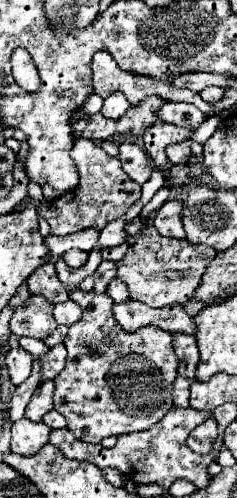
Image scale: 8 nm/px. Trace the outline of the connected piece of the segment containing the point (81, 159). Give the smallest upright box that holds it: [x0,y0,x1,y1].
[38,138,140,236]

